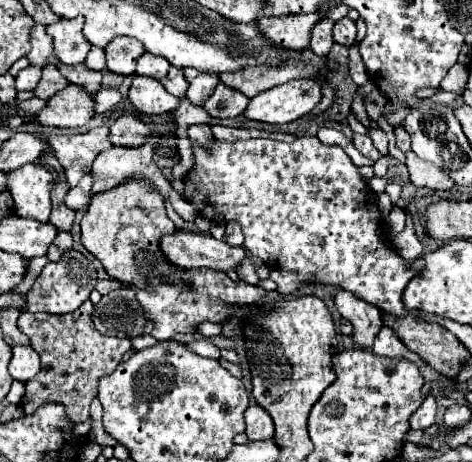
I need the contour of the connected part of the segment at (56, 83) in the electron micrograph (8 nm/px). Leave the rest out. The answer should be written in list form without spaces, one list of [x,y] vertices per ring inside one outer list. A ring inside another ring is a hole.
[[[48,63],[48,65],[44,65],[44,69],[42,69],[42,79],[40,79],[38,87],[34,89],[34,95],[48,101],[52,95],[56,95],[56,93],[58,93],[60,89],[64,89],[66,85],[68,85],[66,77],[56,69],[56,65]]]

